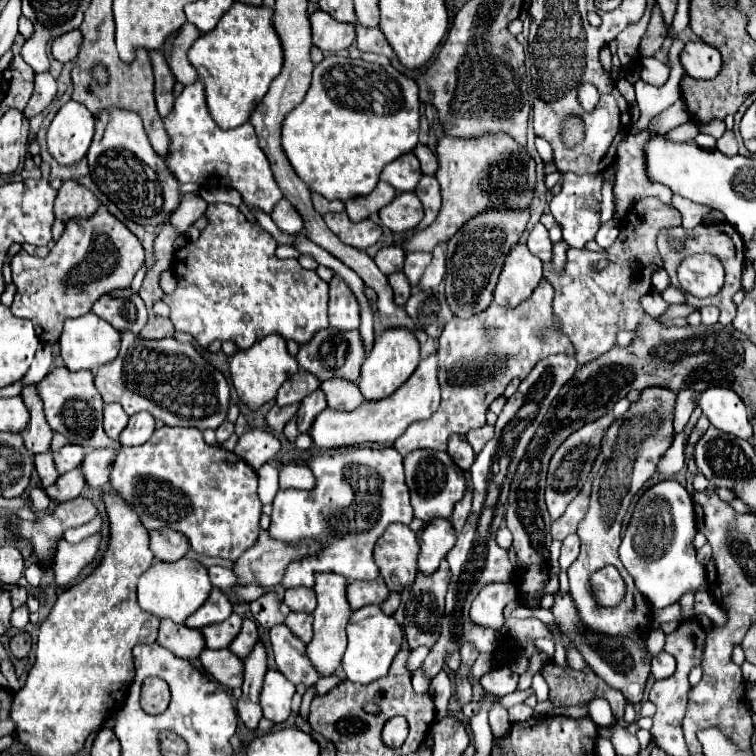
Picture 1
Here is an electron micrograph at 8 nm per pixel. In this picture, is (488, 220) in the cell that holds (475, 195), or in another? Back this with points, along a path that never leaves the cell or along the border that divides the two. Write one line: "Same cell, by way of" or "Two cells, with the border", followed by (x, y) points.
Two cells, with the border (461, 228), (466, 222), (469, 222), (469, 219), (480, 214), (481, 211), (488, 210), (488, 208), (510, 208), (514, 210)

